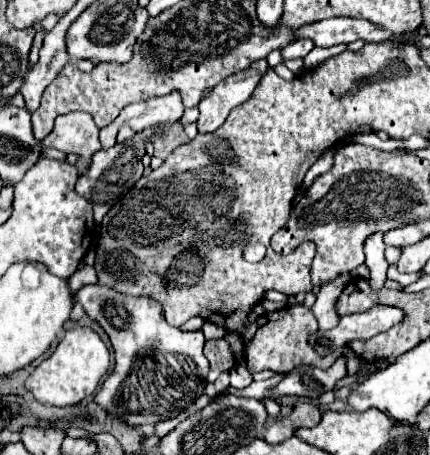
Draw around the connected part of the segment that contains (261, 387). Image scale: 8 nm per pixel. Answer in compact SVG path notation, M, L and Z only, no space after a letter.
M286 373L278 374L264 381L253 381L248 387L243 389L235 389L230 386L223 394L232 394L239 397L261 400L270 395L270 389L277 385L285 375Z

